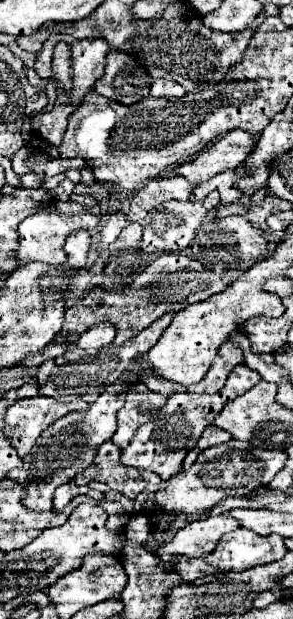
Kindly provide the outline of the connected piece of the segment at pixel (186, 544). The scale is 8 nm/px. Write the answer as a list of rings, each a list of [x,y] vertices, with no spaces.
[[[219,514],[219,516],[209,516],[205,520],[199,522],[191,522],[189,526],[181,528],[171,542],[161,544],[155,554],[159,554],[159,558],[165,562],[167,570],[171,570],[171,556],[189,556],[189,558],[199,558],[203,554],[213,552],[215,544],[219,542],[219,538],[231,530],[235,530],[239,526],[239,522],[235,522],[235,518],[231,518],[229,514]]]

